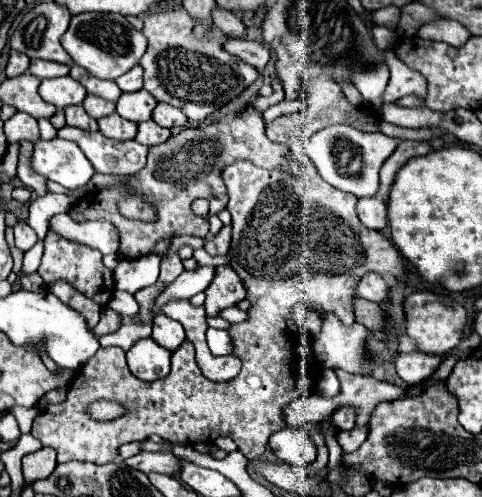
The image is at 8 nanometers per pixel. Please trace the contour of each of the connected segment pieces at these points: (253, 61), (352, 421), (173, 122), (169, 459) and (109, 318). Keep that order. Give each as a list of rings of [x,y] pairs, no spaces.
[[[226,40],[226,44],[222,44],[222,48],[230,54],[234,54],[236,58],[240,58],[242,62],[254,66],[256,70],[262,70],[266,66],[266,62],[270,60],[270,52],[266,46],[258,44],[258,42],[248,42],[248,40]]]
[[[342,406],[330,416],[330,420],[338,430],[352,430],[356,426],[356,408]]]
[[[156,104],[154,108],[154,114],[152,114],[152,120],[160,126],[166,126],[166,128],[172,128],[172,126],[186,126],[186,114],[170,104]]]
[[[140,452],[136,456],[126,458],[124,464],[134,468],[134,470],[140,470],[144,474],[150,474],[150,472],[162,472],[162,474],[180,472],[178,458],[170,452]]]
[[[104,306],[102,308],[102,316],[100,316],[100,322],[98,326],[92,330],[92,334],[96,338],[100,338],[102,334],[110,334],[110,332],[118,332],[118,328],[122,326],[122,318],[118,312],[114,312],[110,306]]]

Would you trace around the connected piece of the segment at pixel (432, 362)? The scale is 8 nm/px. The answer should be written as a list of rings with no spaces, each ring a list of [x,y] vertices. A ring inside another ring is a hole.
[[[414,350],[408,354],[398,354],[398,358],[394,360],[394,366],[396,366],[398,376],[406,384],[418,384],[430,378],[430,374],[438,368],[440,362],[442,362],[440,356],[430,356],[430,354]]]

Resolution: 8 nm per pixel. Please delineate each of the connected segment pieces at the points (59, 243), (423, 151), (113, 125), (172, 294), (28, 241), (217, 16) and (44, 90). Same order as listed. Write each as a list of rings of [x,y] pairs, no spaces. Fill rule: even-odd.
[[[54,232],[46,234],[44,254],[42,254],[42,264],[38,268],[38,274],[42,276],[46,286],[50,286],[58,280],[64,280],[90,300],[96,300],[96,294],[98,294],[98,304],[102,304],[102,306],[110,302],[115,290],[114,274],[110,268],[102,264],[102,254],[98,250],[86,248],[82,244],[74,244],[70,240],[62,240],[62,236],[58,236]]]
[[[402,140],[398,144],[398,148],[394,150],[394,154],[384,162],[382,170],[380,170],[380,190],[378,190],[378,196],[388,202],[388,194],[390,194],[390,188],[394,184],[394,178],[398,174],[398,170],[410,160],[410,158],[416,158],[416,156],[426,156],[430,152],[430,146],[426,142],[412,142],[412,140]]]
[[[110,114],[100,118],[98,126],[100,126],[100,132],[112,140],[132,140],[136,136],[136,124],[122,118],[120,114]]]
[[[198,268],[194,272],[182,272],[174,282],[166,284],[156,300],[154,300],[154,306],[152,306],[152,312],[158,314],[162,310],[164,304],[168,302],[174,302],[174,300],[188,300],[192,298],[194,294],[198,292],[204,292],[208,288],[208,284],[212,282],[214,278],[214,268]]]
[[[18,220],[16,224],[14,224],[14,238],[16,238],[16,246],[22,250],[22,252],[26,252],[26,250],[30,250],[34,244],[36,244],[36,232],[28,226],[28,222],[24,222],[24,220]]]
[[[216,8],[212,18],[214,18],[214,24],[216,24],[226,36],[230,36],[230,38],[244,38],[244,36],[246,36],[246,26],[244,26],[244,22],[242,22],[236,14],[232,14],[232,12],[228,12],[228,10]]]
[[[70,76],[42,80],[38,92],[44,102],[54,104],[56,108],[64,108],[70,104],[82,104],[82,100],[86,96],[86,90],[82,88],[82,84],[78,84]]]

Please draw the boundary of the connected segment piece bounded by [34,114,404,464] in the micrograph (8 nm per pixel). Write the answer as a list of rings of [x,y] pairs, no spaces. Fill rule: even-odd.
[[[286,114],[276,118],[266,126],[266,136],[272,142],[284,144],[290,150],[290,156],[298,160],[304,168],[302,176],[294,176],[292,172],[278,172],[278,170],[264,170],[250,162],[238,162],[232,166],[226,166],[222,172],[222,180],[228,188],[230,202],[228,212],[232,214],[232,244],[230,244],[230,264],[242,278],[248,294],[250,294],[250,310],[248,320],[240,322],[240,328],[244,330],[256,330],[248,334],[240,334],[240,360],[242,370],[240,374],[222,384],[214,384],[212,380],[206,380],[196,366],[194,360],[194,344],[184,340],[180,348],[172,354],[172,370],[166,378],[158,382],[142,382],[138,380],[124,358],[124,350],[114,348],[100,348],[92,360],[88,360],[76,374],[72,386],[68,388],[68,398],[58,406],[48,406],[42,410],[34,420],[34,438],[42,442],[42,446],[50,446],[58,452],[58,462],[94,462],[94,464],[110,464],[118,460],[118,448],[126,442],[134,440],[146,440],[150,434],[158,434],[164,440],[178,442],[178,444],[214,444],[220,436],[230,436],[238,450],[244,452],[248,460],[258,460],[268,444],[268,438],[284,428],[284,408],[302,396],[302,392],[296,388],[296,350],[290,336],[290,326],[296,324],[294,318],[294,306],[304,302],[304,306],[312,306],[312,310],[318,310],[318,314],[328,316],[334,314],[340,318],[342,324],[352,326],[354,312],[352,312],[352,298],[356,296],[358,280],[366,272],[378,272],[378,274],[392,274],[396,280],[404,280],[404,264],[390,240],[386,240],[380,232],[368,230],[362,226],[362,222],[356,216],[356,196],[346,194],[328,182],[324,182],[312,160],[302,152],[296,132],[296,122],[300,114]],[[96,400],[112,400],[118,402],[122,408],[126,408],[126,414],[114,420],[98,422],[92,420],[88,414],[88,408]]]

